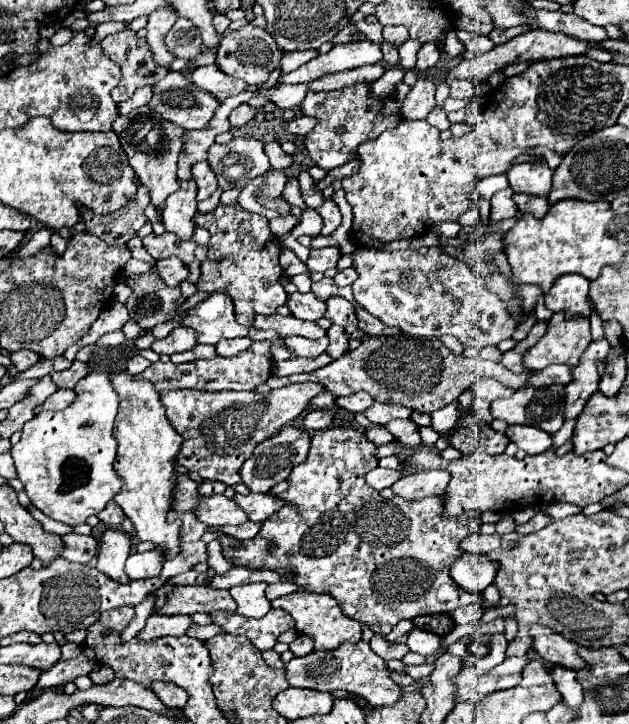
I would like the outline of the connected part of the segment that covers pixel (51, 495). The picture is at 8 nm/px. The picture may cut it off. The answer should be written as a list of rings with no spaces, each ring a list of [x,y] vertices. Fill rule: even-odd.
[[[95,370],[81,378],[75,386],[75,402],[63,412],[41,412],[23,426],[21,440],[11,448],[17,478],[23,482],[25,492],[33,506],[37,506],[45,516],[63,522],[67,526],[83,524],[91,514],[99,514],[105,504],[119,492],[119,476],[113,470],[113,460],[117,452],[117,440],[113,436],[113,422],[117,416],[119,396],[109,382],[109,374]]]

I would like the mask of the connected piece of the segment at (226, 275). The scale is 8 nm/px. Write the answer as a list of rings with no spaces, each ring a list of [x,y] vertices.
[[[237,202],[235,204],[219,204],[213,212],[193,216],[195,226],[203,226],[209,230],[207,242],[207,258],[201,262],[201,276],[197,280],[197,288],[211,294],[211,292],[225,292],[231,296],[235,304],[235,316],[239,324],[251,326],[253,316],[275,314],[279,306],[285,304],[287,292],[281,284],[281,242],[269,230],[269,220],[243,210]]]

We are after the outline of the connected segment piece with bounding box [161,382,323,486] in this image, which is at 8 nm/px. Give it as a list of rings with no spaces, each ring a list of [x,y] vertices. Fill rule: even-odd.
[[[317,382],[289,384],[263,394],[255,404],[249,406],[249,392],[203,392],[185,388],[163,392],[161,402],[167,408],[167,418],[171,420],[173,428],[185,438],[181,450],[177,452],[177,462],[187,470],[197,472],[205,480],[217,480],[233,486],[241,482],[239,470],[253,454],[255,446],[299,418],[309,400],[321,392],[323,388]]]

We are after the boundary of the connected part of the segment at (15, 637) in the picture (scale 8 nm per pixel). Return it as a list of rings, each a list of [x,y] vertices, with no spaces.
[[[15,632],[7,638],[1,640],[1,646],[7,646],[7,644],[13,644],[13,642],[27,642],[27,644],[39,644],[41,642],[41,636],[35,634],[35,632]]]

